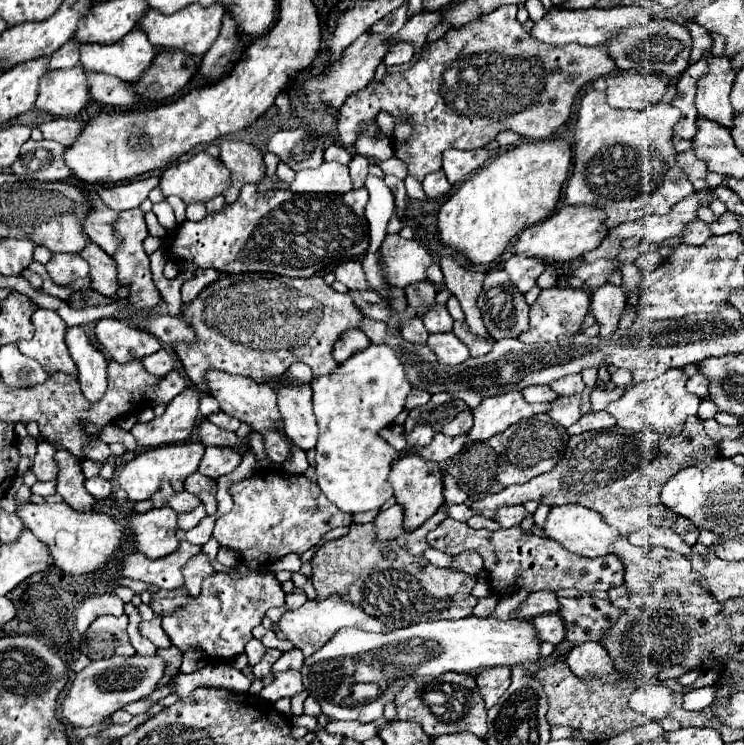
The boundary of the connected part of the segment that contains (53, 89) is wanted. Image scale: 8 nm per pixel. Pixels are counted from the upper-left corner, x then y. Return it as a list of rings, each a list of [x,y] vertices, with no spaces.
[[[82,65],[48,71],[40,79],[36,107],[54,117],[74,117],[88,103],[88,85]]]

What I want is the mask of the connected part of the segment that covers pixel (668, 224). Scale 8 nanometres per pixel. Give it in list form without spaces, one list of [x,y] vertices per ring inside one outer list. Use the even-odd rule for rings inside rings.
[[[694,193],[692,197],[686,197],[684,201],[676,203],[668,215],[646,215],[632,223],[616,225],[610,229],[610,239],[632,239],[638,237],[646,243],[662,243],[664,239],[680,235],[680,231],[696,219],[696,209],[700,207],[700,193]]]

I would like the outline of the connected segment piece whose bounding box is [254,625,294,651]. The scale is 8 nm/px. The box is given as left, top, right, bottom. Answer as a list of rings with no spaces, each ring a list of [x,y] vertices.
[[[258,625],[258,627],[254,629],[254,637],[256,637],[258,641],[262,641],[266,647],[276,647],[276,649],[280,649],[280,651],[288,651],[288,649],[294,647],[294,645],[288,643],[288,641],[280,641],[272,629],[264,629],[262,625]]]

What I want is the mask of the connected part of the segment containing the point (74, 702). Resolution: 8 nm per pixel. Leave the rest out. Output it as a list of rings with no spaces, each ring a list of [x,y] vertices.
[[[130,655],[130,657],[112,657],[112,659],[92,661],[86,669],[76,673],[70,685],[72,687],[70,695],[62,703],[62,719],[64,723],[72,727],[98,725],[106,717],[110,717],[114,711],[154,693],[164,677],[164,671],[166,671],[166,661],[158,655],[154,657]]]

